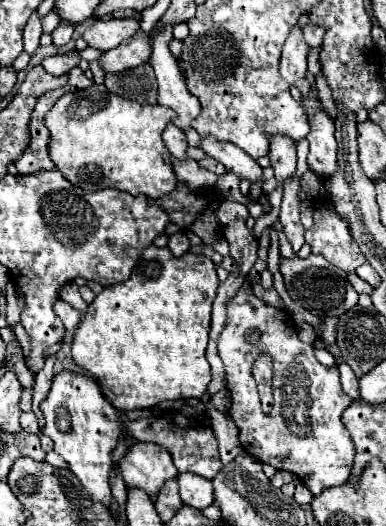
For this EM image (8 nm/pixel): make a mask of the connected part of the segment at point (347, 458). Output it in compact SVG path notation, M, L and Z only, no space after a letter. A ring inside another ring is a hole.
M244 282L234 300L228 302L228 320L218 340L218 354L226 368L226 388L232 400L230 416L240 430L242 448L260 462L272 464L276 470L292 472L314 496L318 496L322 490L340 486L350 478L356 452L352 436L342 424L342 412L352 400L342 392L338 366L320 364L312 346L304 344L294 326L290 326L284 318L290 316L264 304L252 294L250 284ZM250 328L258 328L262 332L258 346L244 342ZM264 352L272 358L274 366L274 408L268 416L260 410L260 396L252 376L252 366Z

